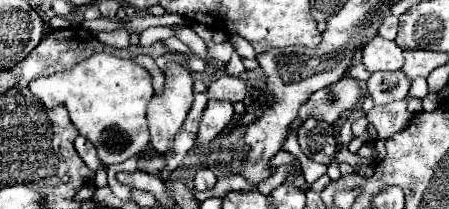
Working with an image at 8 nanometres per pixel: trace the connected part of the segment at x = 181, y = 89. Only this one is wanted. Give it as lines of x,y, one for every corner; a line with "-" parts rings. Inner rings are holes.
168,61
166,63
166,83
160,95
154,95
152,101
148,103
148,129
150,129
150,145
154,149
158,149
160,153
166,153
172,147
172,139
176,135
176,131
180,129
182,121
186,119
190,105
194,101
194,91
192,91
192,73
176,61

